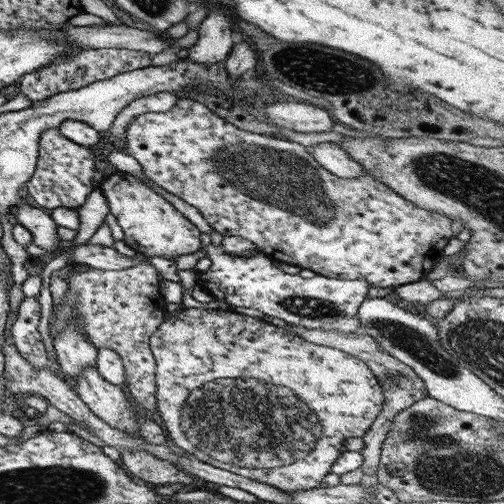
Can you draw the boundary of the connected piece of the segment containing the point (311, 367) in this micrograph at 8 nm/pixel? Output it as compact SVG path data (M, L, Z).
M182 308L160 324L149 343L156 361L157 411L174 444L201 462L286 492L302 492L321 486L336 460L346 451L344 442L348 438L364 436L383 408L383 390L366 362L336 348L312 344L283 327L246 314L222 309Z

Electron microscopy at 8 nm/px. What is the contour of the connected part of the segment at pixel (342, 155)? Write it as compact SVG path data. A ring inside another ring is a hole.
M322 142L314 146L315 150L312 156L326 170L340 178L362 178L364 168L358 164L344 148L333 142Z

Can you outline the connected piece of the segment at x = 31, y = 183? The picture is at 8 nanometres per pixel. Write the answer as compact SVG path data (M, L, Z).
M50 127L42 133L39 144L39 157L32 177L26 181L25 188L29 192L31 201L44 209L72 208L77 209L84 204L88 195L94 190L96 182L101 183L105 178L94 162L91 147L72 142L56 127Z

